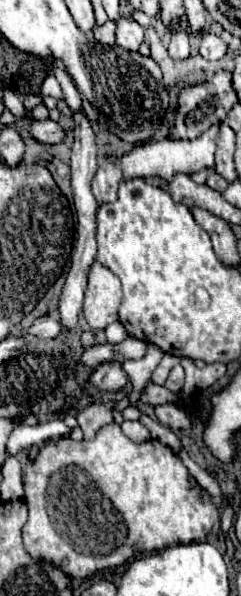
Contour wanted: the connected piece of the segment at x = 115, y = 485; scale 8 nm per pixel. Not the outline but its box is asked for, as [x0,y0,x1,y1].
[22,422,220,578]

